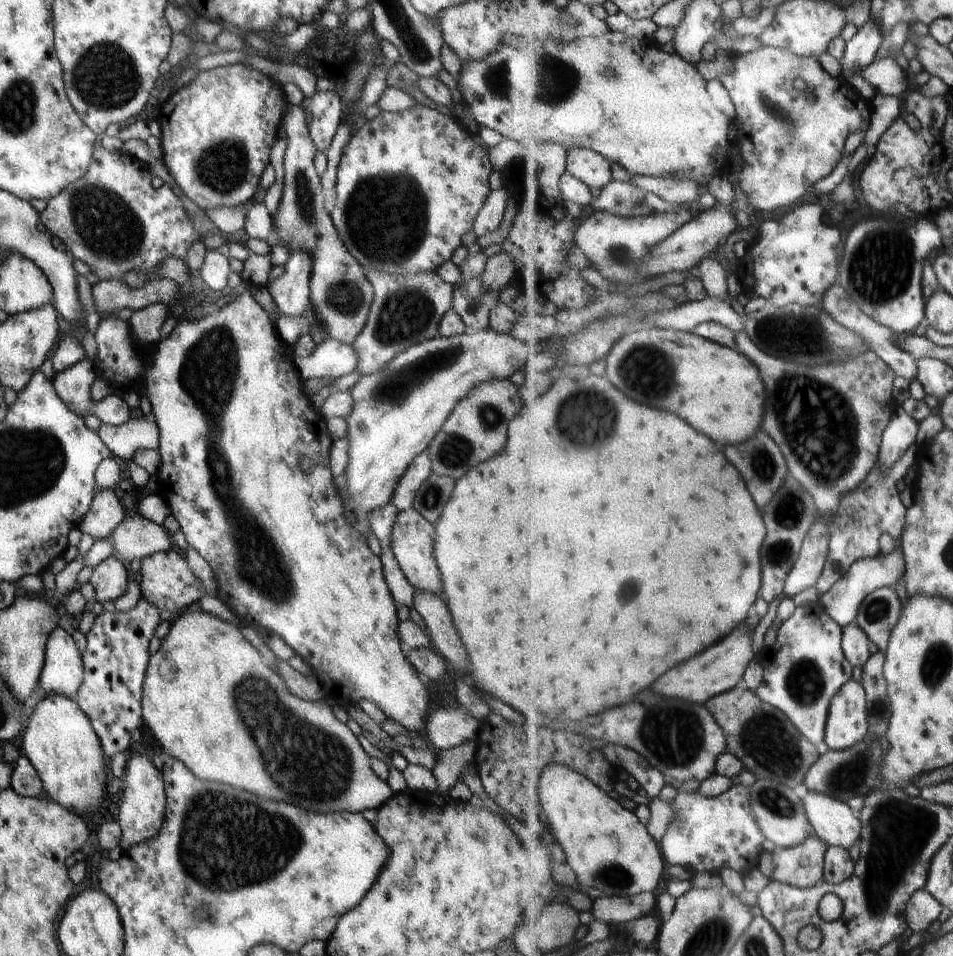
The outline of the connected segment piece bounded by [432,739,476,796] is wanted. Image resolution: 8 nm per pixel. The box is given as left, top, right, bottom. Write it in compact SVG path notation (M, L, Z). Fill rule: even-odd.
M466 740L450 750L439 752L432 774L438 784L437 794L448 796L448 790L462 778L464 767L474 764L476 745L473 740Z

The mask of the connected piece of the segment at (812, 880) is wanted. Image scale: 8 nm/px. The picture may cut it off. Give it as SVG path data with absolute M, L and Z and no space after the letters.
M813 831L812 836L796 848L778 849L774 880L800 888L810 888L825 879L826 852L829 844Z

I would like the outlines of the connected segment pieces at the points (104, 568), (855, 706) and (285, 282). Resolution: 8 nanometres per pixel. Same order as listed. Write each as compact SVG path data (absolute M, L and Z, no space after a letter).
M116 556L100 562L96 568L93 568L90 579L96 589L98 602L114 601L126 594L126 586L133 576L133 571L127 571Z
M852 679L832 701L825 748L840 751L855 747L870 732L867 688Z
M304 250L289 256L282 275L270 280L267 290L280 314L289 317L304 316L310 306L310 276L312 258Z

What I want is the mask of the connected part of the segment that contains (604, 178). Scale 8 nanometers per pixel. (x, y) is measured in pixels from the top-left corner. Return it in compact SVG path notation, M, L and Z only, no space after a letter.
M584 147L571 148L564 154L568 170L588 186L603 191L614 182L612 162L603 154Z

